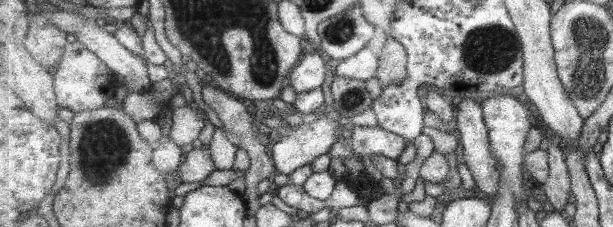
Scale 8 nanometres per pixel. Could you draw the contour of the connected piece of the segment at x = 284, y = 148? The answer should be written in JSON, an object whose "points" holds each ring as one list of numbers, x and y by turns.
{"points":[[328,110,310,123,296,125,286,137,270,145,272,160,278,172,289,175,306,164,312,164,318,156,328,155,330,148,341,139,342,125,328,118]]}

